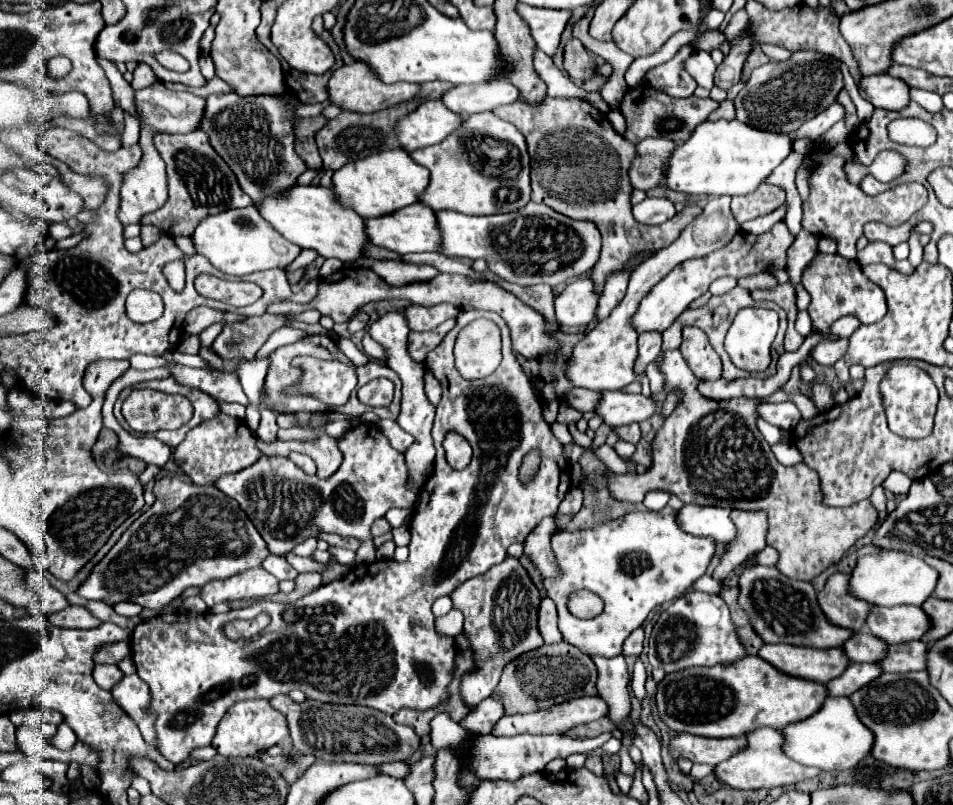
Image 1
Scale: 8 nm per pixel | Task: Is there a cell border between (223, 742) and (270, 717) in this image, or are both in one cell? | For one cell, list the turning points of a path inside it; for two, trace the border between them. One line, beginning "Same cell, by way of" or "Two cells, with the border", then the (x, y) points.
Same cell, by way of (246, 733)

